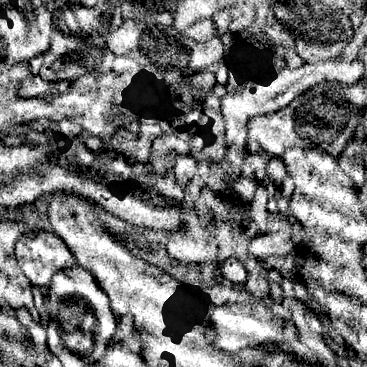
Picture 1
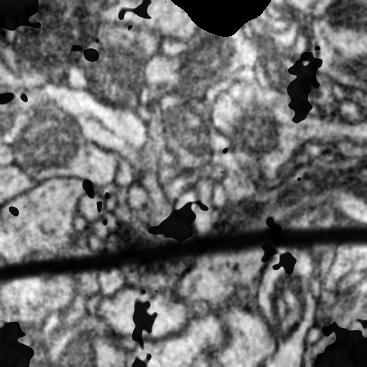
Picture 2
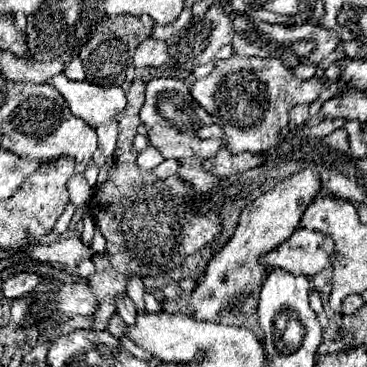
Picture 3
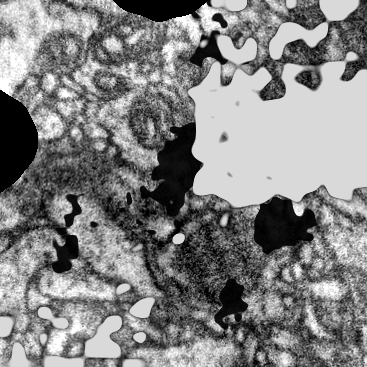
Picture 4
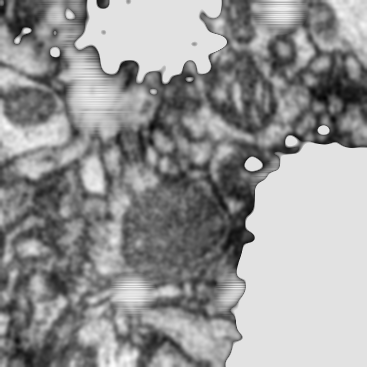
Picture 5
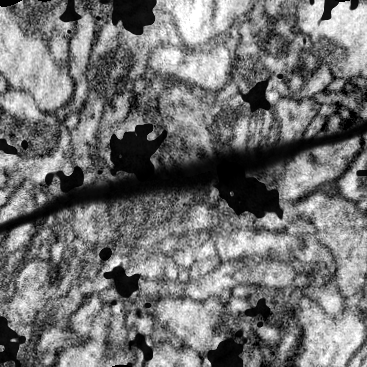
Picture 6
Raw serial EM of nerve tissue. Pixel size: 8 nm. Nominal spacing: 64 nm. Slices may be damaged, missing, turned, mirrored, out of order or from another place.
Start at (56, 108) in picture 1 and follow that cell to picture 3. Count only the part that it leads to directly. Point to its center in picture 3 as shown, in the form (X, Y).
(253, 102)

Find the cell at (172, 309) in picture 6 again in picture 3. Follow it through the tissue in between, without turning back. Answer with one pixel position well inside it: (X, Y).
(235, 358)

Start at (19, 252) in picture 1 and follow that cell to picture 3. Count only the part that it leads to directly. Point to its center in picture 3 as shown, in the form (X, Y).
(309, 251)

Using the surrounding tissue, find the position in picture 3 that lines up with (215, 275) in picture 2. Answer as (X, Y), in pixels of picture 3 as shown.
(215, 295)

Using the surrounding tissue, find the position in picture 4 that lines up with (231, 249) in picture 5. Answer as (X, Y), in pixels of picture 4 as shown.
(158, 281)

